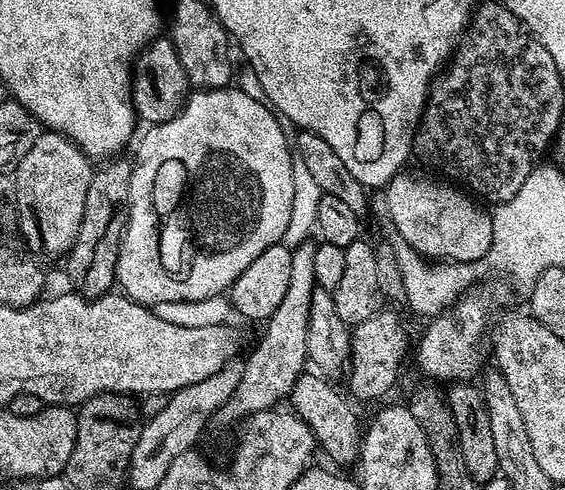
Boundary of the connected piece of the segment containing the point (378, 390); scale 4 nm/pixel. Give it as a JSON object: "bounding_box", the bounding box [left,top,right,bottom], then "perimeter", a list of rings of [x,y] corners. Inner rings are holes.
{"bounding_box":[350,309,406,400],"perimeter":[[[389,309],[377,311],[368,321],[357,324],[350,337],[350,391],[355,400],[378,399],[389,383],[398,379],[398,370],[406,359],[406,327],[398,315]],[[358,398],[358,399],[357,399]]]}

